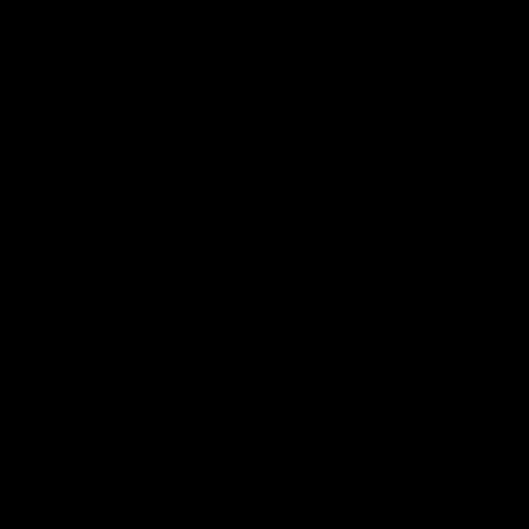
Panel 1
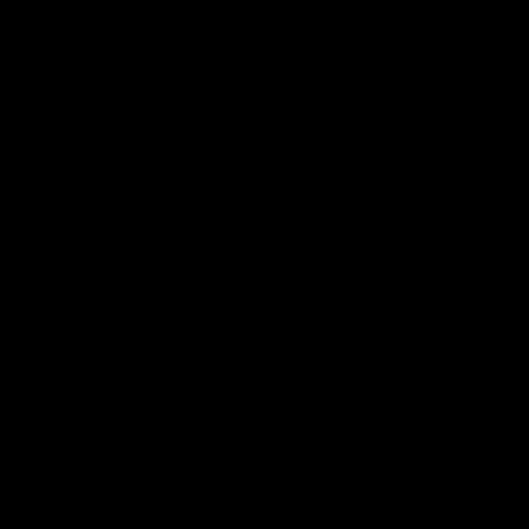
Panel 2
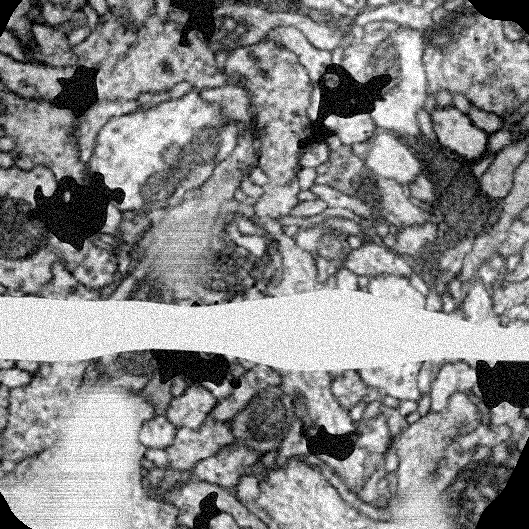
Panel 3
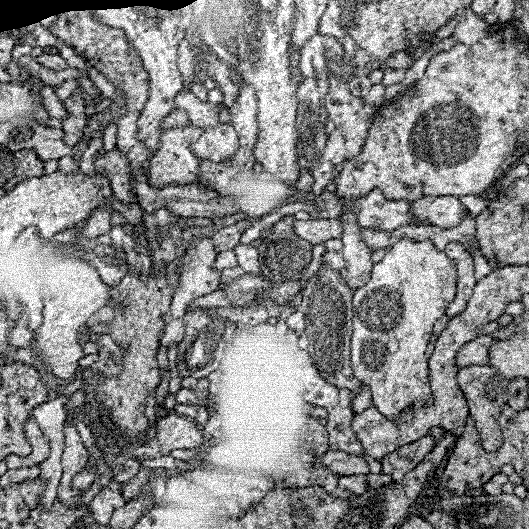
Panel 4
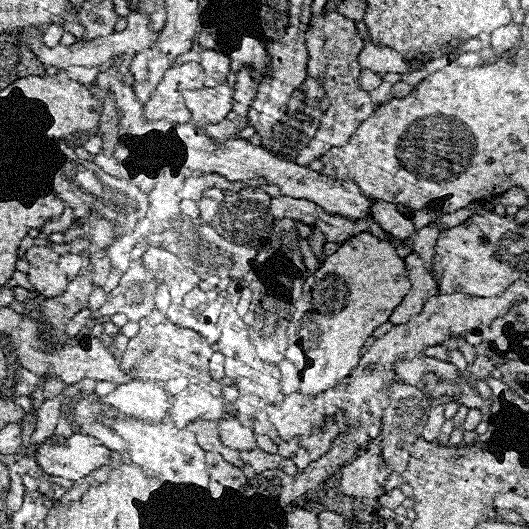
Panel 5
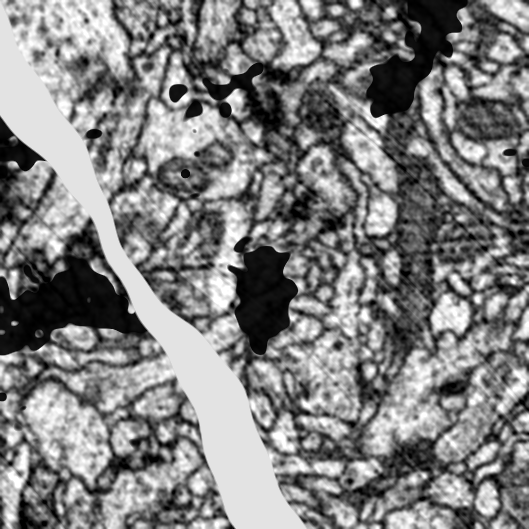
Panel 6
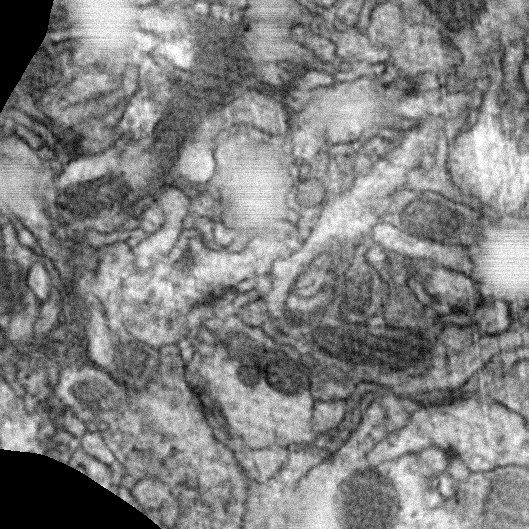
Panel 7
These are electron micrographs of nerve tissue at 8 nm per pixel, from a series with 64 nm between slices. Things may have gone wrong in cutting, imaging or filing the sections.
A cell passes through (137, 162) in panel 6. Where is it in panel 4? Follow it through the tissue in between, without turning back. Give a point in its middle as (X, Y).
(443, 212)

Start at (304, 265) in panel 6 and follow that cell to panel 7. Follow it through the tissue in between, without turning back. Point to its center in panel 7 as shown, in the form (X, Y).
(224, 235)

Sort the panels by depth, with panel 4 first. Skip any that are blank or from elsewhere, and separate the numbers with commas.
4, 5, 3, 7, 6

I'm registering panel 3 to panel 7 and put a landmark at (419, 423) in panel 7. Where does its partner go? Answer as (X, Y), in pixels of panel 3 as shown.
(77, 295)

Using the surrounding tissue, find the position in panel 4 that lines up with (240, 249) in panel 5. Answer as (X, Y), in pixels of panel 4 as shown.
(283, 283)

